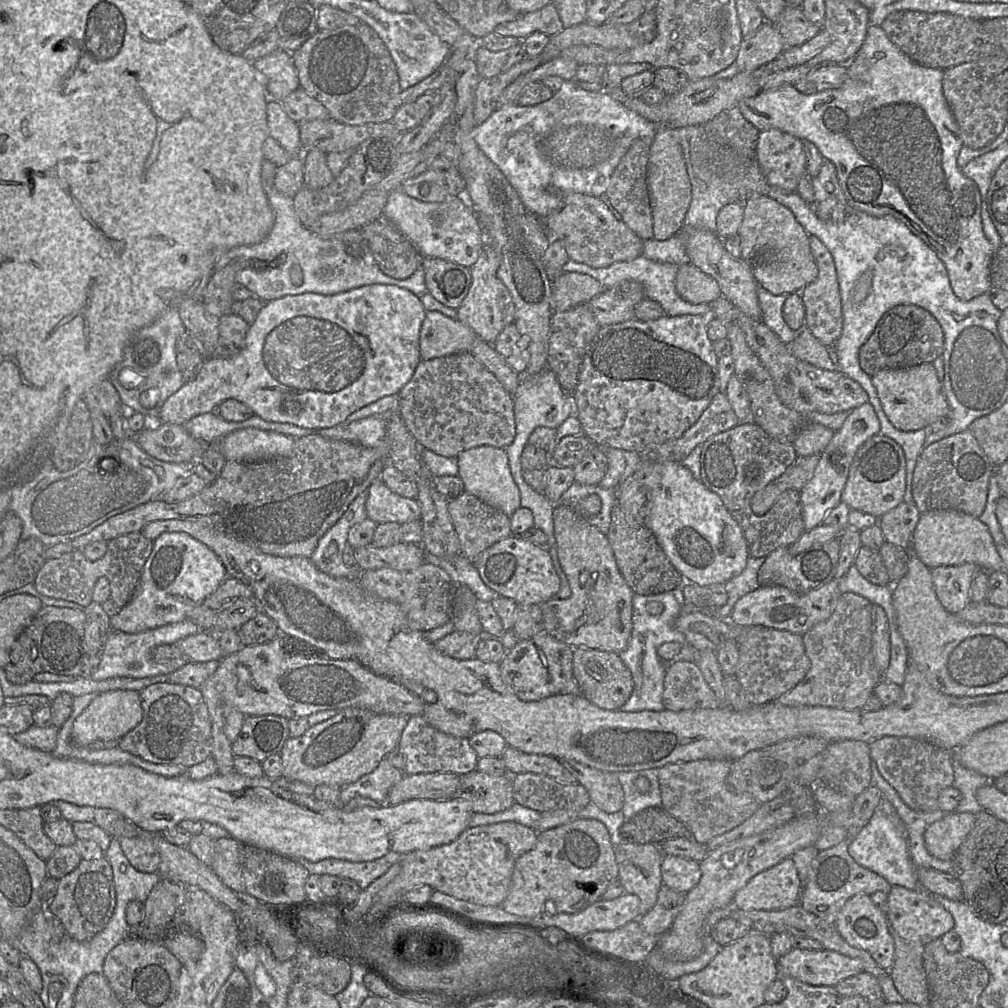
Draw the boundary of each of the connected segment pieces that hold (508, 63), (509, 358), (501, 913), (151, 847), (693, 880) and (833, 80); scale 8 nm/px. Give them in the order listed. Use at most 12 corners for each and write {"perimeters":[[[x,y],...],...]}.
{"perimeters":[[[523,40],[493,52],[478,44],[473,59],[481,79],[526,58]],[[507,325],[496,351],[519,375],[529,364],[529,338]],[[434,890],[430,900],[477,925],[532,918],[507,913],[502,906],[483,906]],[[120,838],[129,862],[139,871],[159,870],[152,838]],[[663,855],[663,885],[680,893],[701,878],[699,862]],[[821,65],[794,87],[815,94],[840,87],[846,65]]]}

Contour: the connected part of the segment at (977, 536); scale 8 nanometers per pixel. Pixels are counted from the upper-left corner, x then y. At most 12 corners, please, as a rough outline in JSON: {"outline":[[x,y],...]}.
{"outline":[[958,510],[922,513],[911,549],[930,569],[1007,572],[988,527]]}

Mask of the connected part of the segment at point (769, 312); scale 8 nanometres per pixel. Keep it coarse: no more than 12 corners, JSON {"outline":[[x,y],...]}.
{"outline":[[758,285],[761,321],[782,342],[793,341],[792,330],[782,316],[789,294],[773,295]]}

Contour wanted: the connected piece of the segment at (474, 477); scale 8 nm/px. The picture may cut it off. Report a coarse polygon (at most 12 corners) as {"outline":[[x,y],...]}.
{"outline":[[506,448],[457,457],[465,491],[511,517],[520,506]]}

